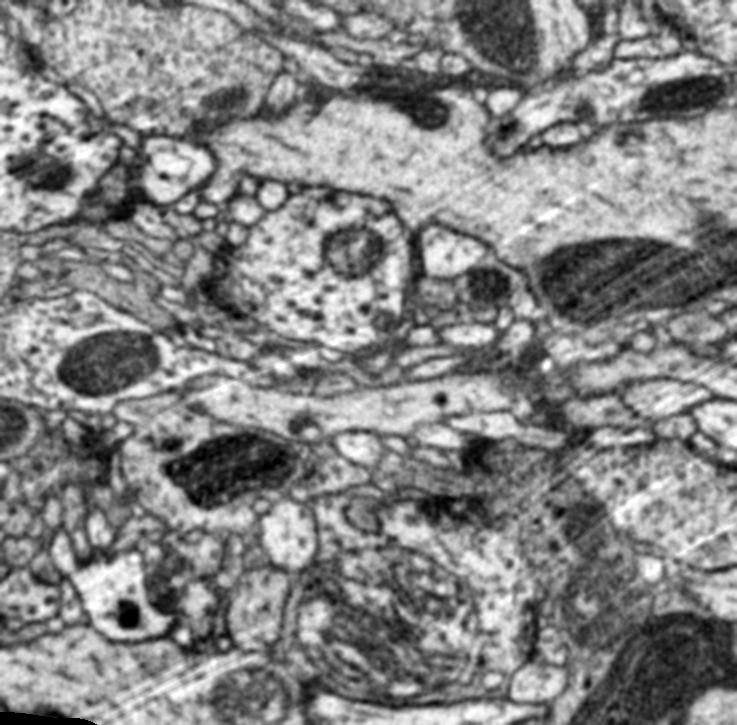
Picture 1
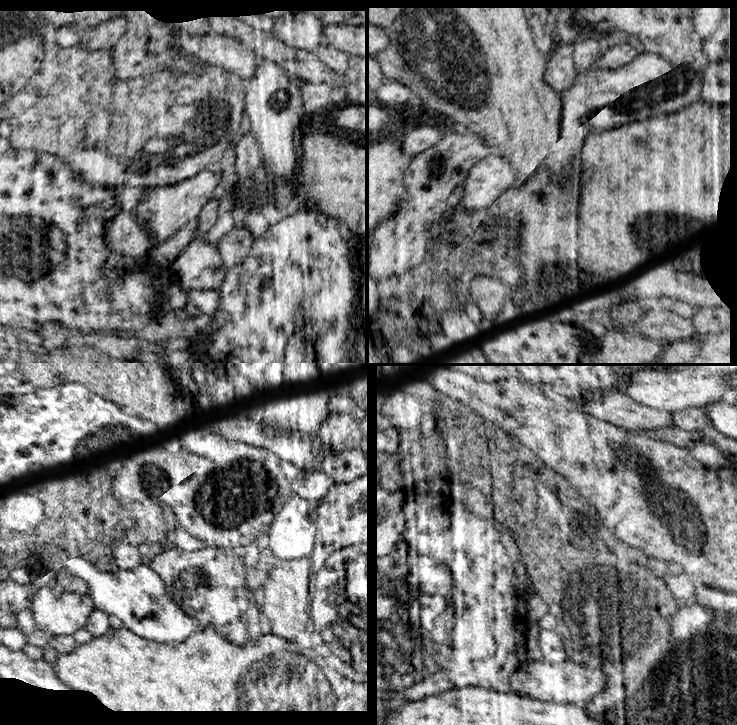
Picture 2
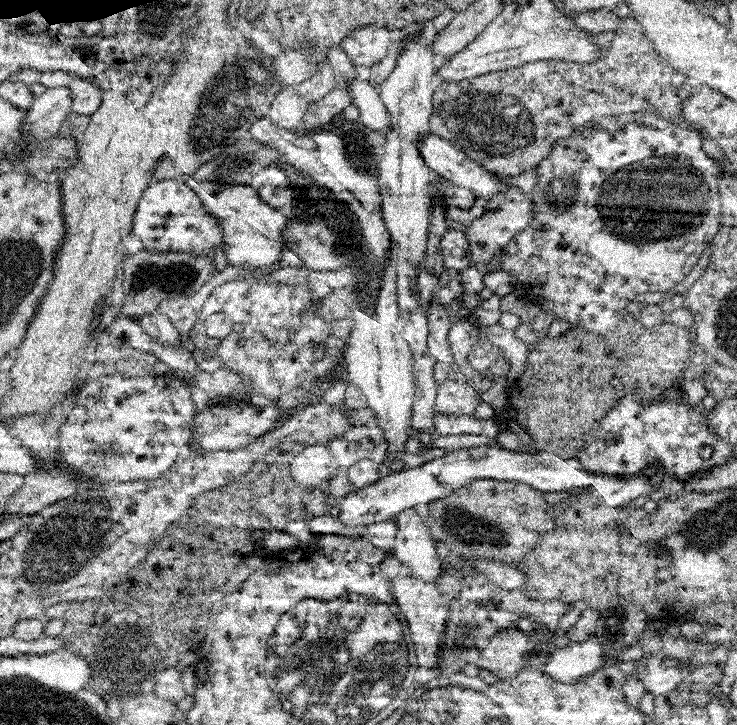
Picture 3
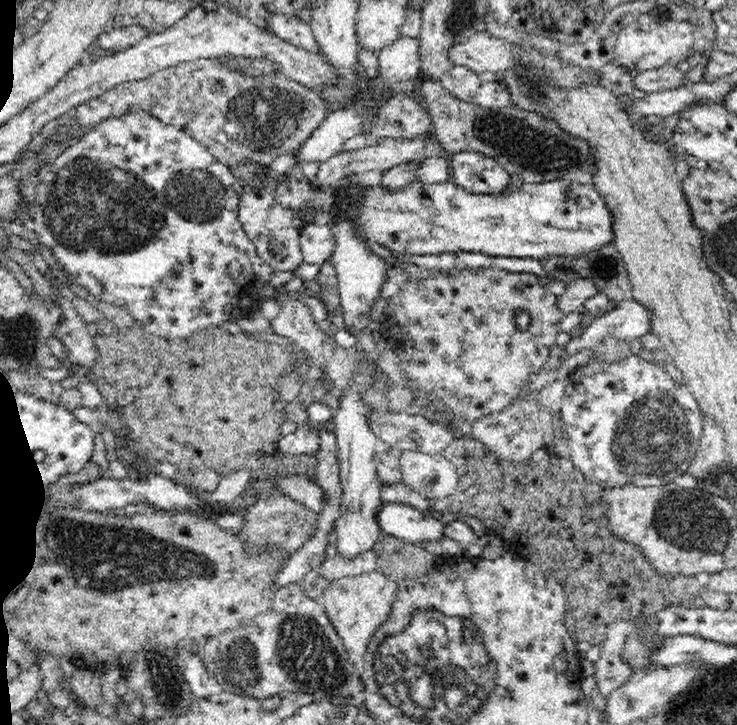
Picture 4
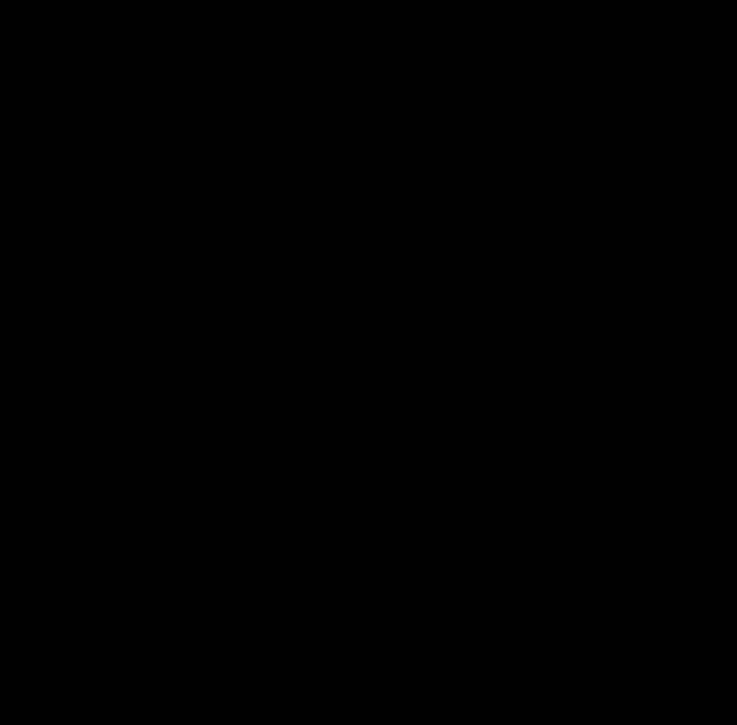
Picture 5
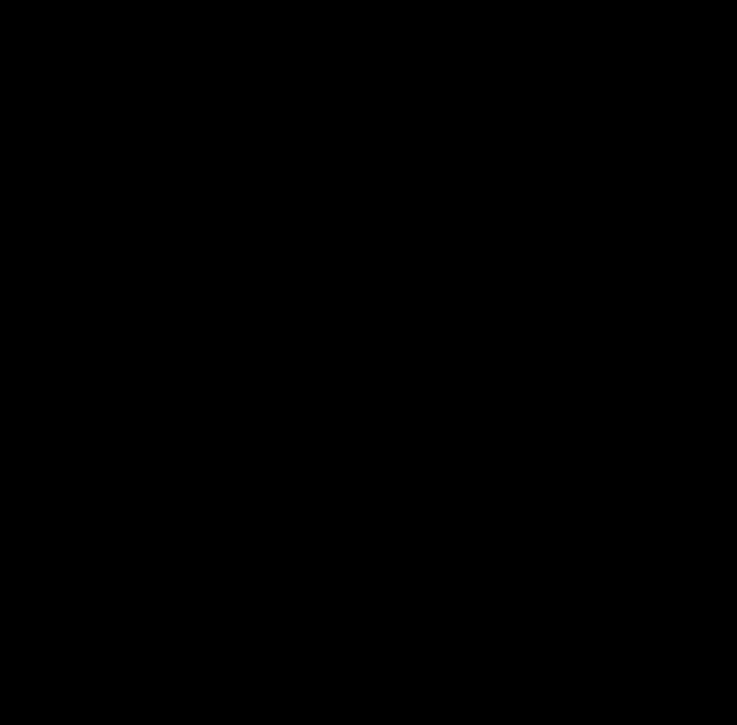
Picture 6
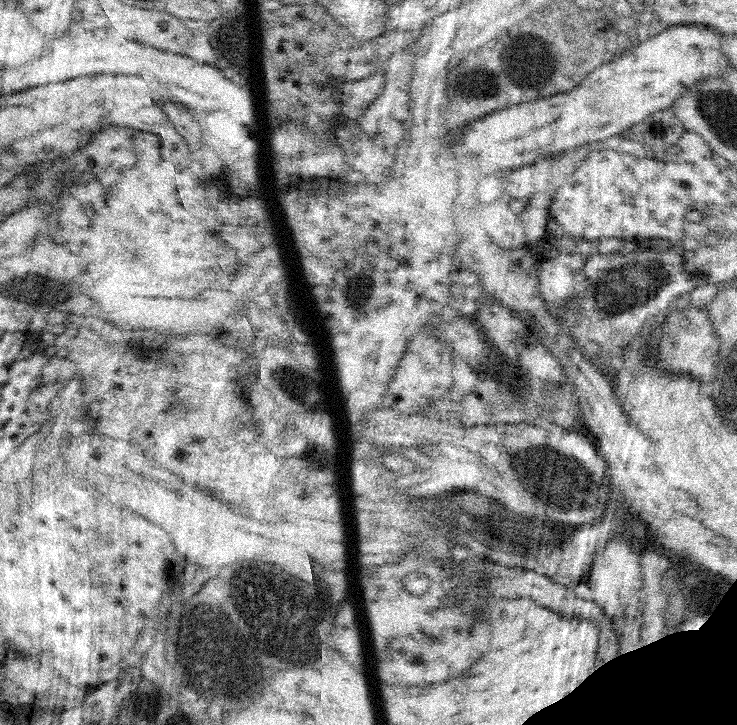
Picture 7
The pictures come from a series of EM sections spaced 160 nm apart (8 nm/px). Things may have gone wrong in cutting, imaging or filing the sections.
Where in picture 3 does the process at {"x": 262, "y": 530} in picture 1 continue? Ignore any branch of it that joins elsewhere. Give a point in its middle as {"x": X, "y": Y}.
{"x": 415, "y": 546}

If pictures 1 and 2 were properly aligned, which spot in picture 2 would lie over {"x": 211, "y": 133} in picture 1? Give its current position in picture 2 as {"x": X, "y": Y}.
{"x": 184, "y": 167}

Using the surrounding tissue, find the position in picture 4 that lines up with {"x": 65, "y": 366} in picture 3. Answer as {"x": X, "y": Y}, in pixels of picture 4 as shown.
{"x": 677, "y": 349}

